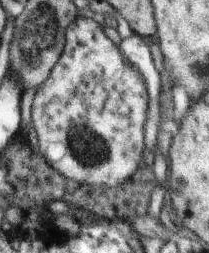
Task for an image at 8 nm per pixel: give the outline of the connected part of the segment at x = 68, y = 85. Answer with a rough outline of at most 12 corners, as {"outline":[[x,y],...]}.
{"outline":[[93,18],[35,93],[39,153],[103,187],[143,160],[149,81]]}

